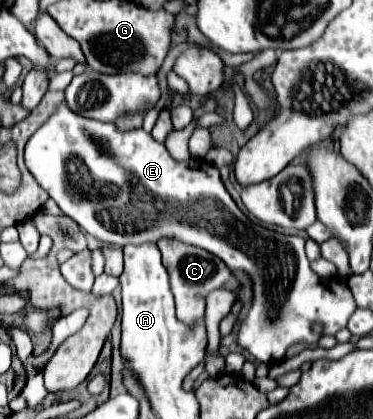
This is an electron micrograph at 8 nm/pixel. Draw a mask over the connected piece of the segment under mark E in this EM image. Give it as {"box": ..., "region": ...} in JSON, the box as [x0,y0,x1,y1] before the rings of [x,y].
{"box":[24,103,356,363],"region":[[[66,103],[50,115],[50,119],[30,137],[26,143],[24,161],[38,185],[56,201],[64,215],[72,217],[86,233],[96,239],[124,247],[128,243],[158,241],[160,237],[176,237],[184,243],[202,247],[212,255],[218,255],[228,269],[242,269],[252,281],[252,305],[238,329],[238,345],[246,349],[260,363],[274,363],[286,357],[288,349],[296,343],[314,345],[320,335],[312,333],[312,323],[320,321],[328,327],[328,335],[336,335],[346,327],[350,315],[356,309],[352,293],[336,277],[322,279],[312,271],[304,253],[304,239],[290,237],[276,231],[268,231],[254,223],[236,207],[226,187],[220,181],[220,173],[212,163],[204,159],[174,161],[164,145],[156,143],[144,129],[120,131],[114,123],[102,123],[76,115]]]}

